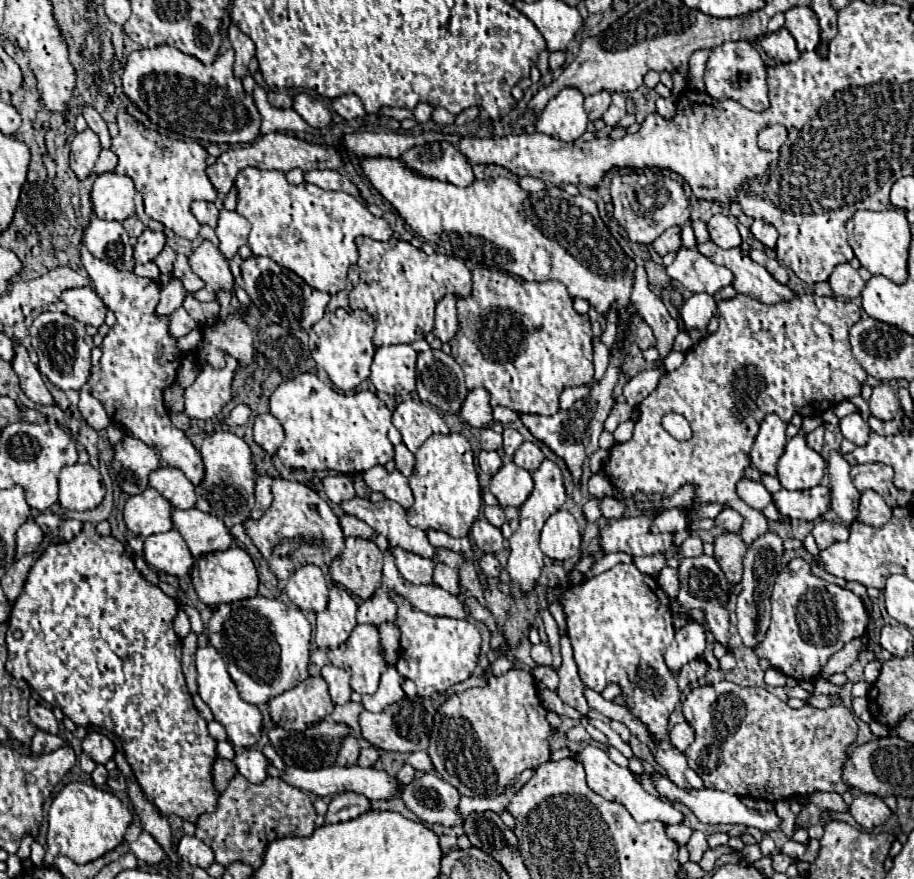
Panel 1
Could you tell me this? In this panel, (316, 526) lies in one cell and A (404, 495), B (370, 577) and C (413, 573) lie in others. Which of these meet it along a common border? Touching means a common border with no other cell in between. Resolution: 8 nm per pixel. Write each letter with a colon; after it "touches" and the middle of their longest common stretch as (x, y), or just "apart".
A: apart
B: touches (340, 555)
C: apart

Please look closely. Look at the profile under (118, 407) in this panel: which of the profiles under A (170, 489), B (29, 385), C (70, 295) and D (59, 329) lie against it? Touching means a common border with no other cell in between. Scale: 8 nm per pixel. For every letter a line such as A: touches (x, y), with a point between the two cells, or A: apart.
A: touches (181, 471)
B: apart
C: touches (100, 297)
D: touches (90, 379)

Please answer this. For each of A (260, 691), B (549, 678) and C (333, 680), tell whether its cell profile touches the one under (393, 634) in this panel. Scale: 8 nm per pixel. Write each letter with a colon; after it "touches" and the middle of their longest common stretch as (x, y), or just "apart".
A: apart
B: apart
C: apart

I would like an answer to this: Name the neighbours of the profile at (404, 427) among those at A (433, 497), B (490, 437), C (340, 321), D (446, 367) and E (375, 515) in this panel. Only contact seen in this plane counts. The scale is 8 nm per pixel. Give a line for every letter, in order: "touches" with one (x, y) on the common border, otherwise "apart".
A: touches (428, 439)
B: apart
C: apart
D: touches (431, 405)
E: apart

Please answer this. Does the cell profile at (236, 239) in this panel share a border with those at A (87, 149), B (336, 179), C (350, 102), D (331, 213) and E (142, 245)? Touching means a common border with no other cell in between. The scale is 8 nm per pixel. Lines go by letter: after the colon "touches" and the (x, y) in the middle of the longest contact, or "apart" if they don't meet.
A: apart
B: apart
C: apart
D: touches (249, 223)
E: apart

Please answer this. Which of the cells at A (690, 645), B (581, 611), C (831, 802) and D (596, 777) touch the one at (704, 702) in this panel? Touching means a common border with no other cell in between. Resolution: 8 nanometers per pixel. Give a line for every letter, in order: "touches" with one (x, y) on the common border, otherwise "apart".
A: apart
B: touches (693, 770)
C: touches (824, 791)
D: apart

